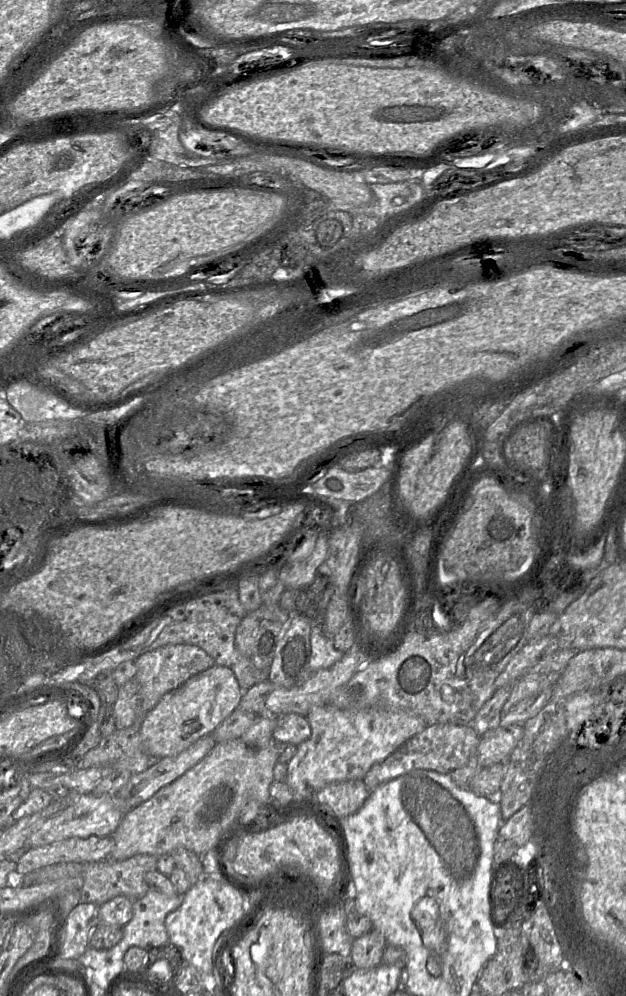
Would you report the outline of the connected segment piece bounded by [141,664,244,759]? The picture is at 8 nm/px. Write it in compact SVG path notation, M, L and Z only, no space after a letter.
M214 666L192 676L178 688L166 693L146 715L141 725L142 739L155 759L179 754L217 727L240 706L244 690L231 669Z

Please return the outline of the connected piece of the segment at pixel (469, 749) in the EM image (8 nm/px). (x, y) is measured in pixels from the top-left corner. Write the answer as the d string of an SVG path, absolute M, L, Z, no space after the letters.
M464 724L427 725L419 734L408 740L403 746L385 760L372 766L363 778L369 789L413 770L423 769L441 774L449 774L460 787L469 787L473 775L477 772L476 748L480 736L471 726Z

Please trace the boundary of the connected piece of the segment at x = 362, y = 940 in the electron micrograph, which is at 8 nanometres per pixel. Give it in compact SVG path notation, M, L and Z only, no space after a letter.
M375 928L353 939L350 956L355 967L372 969L382 964L382 955L386 945L384 936Z

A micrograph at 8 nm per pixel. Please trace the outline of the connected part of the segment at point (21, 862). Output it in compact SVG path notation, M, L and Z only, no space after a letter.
M113 835L71 838L41 847L28 848L18 860L17 873L27 874L57 863L94 863L110 859Z

